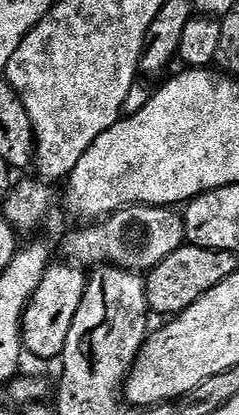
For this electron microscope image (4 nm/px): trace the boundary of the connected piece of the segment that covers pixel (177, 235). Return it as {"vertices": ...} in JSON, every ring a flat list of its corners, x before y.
{"vertices":[[124,207,96,225,85,225,82,231,71,232,65,239,65,255,69,258,66,260,85,269,112,265,148,273,186,242,185,220,175,212,167,207]]}

